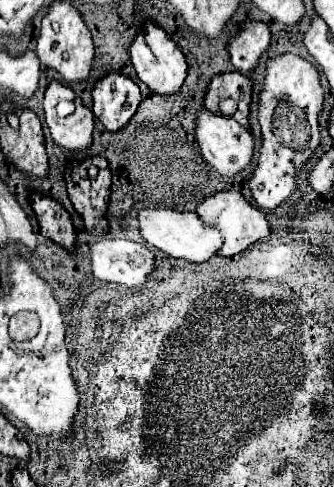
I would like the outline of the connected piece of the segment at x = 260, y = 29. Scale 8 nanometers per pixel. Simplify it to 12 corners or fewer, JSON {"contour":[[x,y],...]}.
{"contour":[[246,21],[228,41],[232,65],[248,73],[270,45],[260,21]]}

